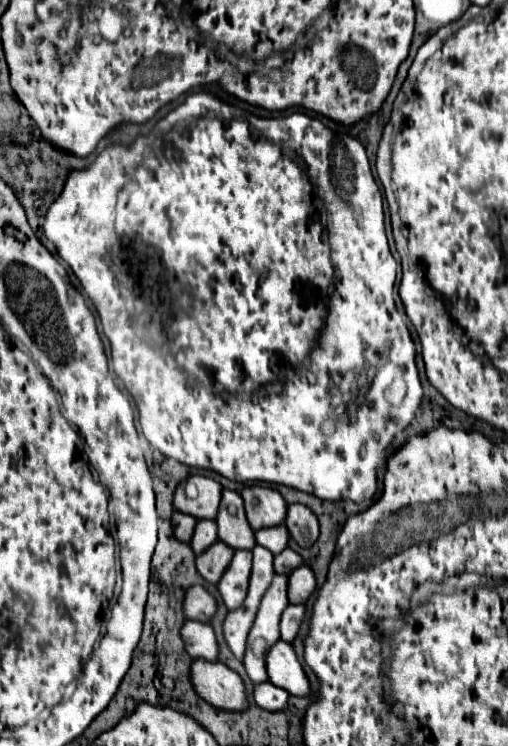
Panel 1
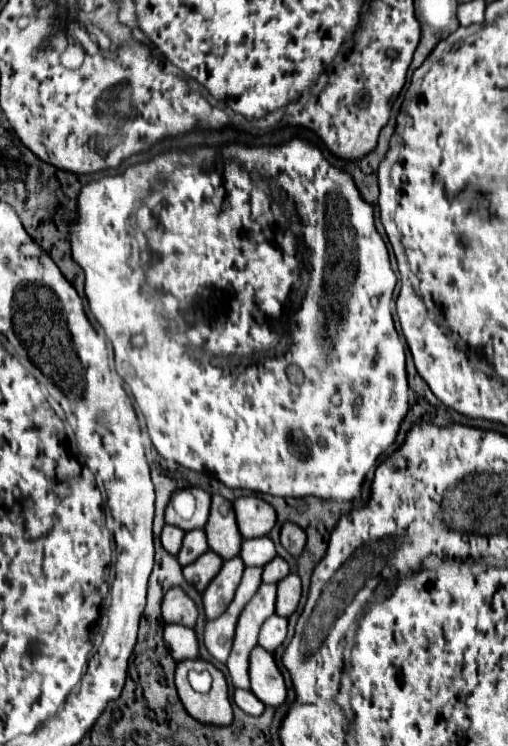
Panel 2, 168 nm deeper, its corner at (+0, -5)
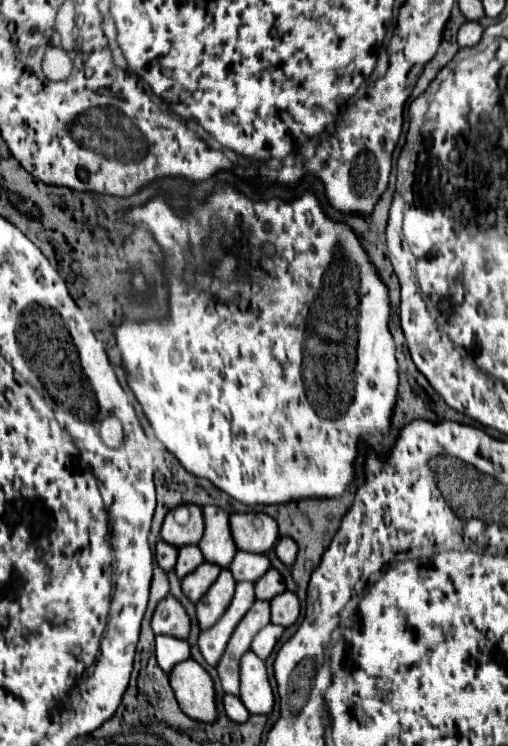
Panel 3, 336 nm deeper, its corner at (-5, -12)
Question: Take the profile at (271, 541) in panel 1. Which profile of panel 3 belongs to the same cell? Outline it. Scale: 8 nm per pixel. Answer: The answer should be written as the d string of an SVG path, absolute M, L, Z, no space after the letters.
M237 552L235 560L229 564L229 570L237 582L255 582L269 570L269 558L267 554Z

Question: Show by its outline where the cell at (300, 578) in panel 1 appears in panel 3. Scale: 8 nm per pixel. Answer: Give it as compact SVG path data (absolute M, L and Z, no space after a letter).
M283 592L275 596L271 602L271 624L279 624L283 628L291 626L299 618L299 600L293 592Z

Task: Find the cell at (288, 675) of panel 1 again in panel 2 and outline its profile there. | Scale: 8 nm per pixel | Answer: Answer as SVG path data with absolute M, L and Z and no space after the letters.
M256 647L250 655L250 691L266 705L278 707L288 697L288 687L280 667L274 661L274 653Z

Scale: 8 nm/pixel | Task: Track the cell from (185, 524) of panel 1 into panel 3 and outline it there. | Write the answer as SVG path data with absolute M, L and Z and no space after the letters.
M159 542L159 544L155 546L155 560L157 560L157 564L159 564L165 572L173 570L173 566L175 566L175 562L177 562L177 548L171 546L171 544L167 544L167 542Z

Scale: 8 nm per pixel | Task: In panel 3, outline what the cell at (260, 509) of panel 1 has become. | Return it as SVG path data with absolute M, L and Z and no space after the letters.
M231 514L235 546L245 552L269 552L277 542L277 524L267 514Z

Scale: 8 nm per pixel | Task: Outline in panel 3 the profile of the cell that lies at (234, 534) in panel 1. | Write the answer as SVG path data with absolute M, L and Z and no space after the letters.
M203 506L205 532L199 540L199 550L207 562L227 568L237 554L237 548L229 530L229 514L217 506Z

